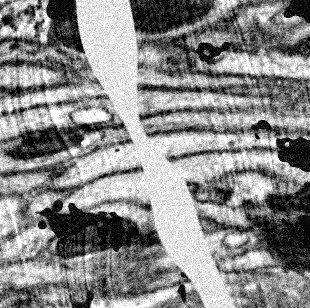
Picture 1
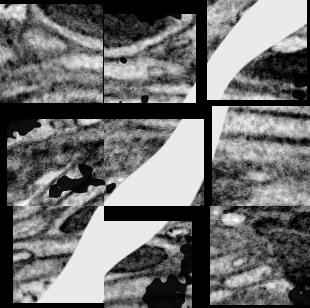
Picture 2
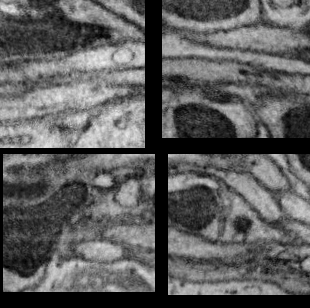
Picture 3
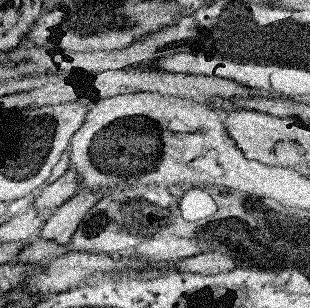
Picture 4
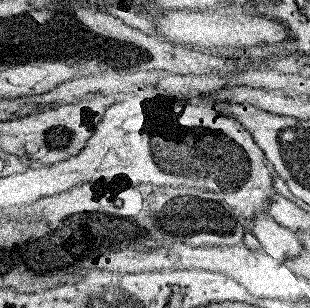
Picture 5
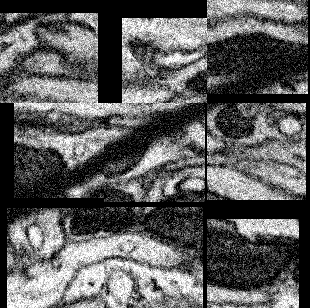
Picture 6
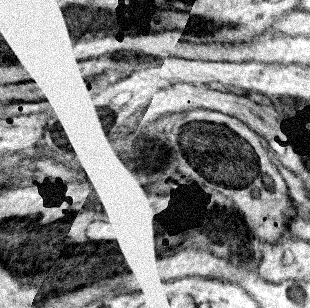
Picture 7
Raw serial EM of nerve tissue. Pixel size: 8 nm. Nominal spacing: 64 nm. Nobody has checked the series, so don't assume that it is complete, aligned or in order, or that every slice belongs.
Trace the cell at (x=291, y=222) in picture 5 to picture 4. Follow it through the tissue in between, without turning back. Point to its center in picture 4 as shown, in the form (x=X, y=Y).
(x=66, y=187)

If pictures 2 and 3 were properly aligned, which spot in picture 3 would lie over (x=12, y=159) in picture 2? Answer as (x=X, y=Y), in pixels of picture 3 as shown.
(x=304, y=124)

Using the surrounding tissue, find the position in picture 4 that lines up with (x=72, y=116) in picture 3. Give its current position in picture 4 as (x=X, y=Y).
(x=241, y=122)

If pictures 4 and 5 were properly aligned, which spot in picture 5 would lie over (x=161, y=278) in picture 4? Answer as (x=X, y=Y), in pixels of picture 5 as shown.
(x=156, y=275)

